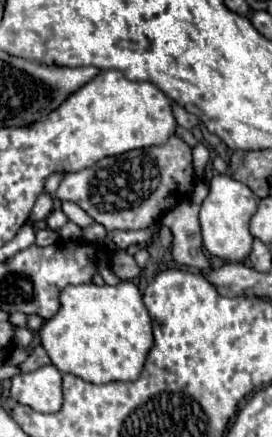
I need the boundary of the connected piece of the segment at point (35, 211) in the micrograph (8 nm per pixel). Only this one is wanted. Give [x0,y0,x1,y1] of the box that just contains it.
[30,193,54,221]

